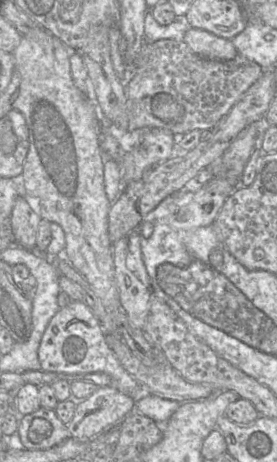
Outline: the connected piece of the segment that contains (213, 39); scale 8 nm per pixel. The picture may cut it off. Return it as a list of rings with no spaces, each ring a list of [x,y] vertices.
[[[193,27],[186,32],[183,41],[196,55],[209,60],[228,61],[238,54],[231,40]]]

